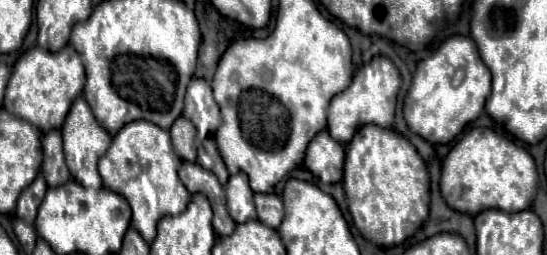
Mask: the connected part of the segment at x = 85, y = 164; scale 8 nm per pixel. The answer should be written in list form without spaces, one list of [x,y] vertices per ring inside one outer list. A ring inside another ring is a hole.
[[[77,98],[67,114],[67,120],[63,124],[63,144],[65,144],[65,160],[71,170],[71,176],[77,182],[81,182],[85,188],[101,188],[103,182],[97,172],[97,162],[107,152],[111,144],[111,136],[109,132],[105,132],[105,128],[101,128],[101,124],[97,124],[89,104],[85,104],[83,98]]]

